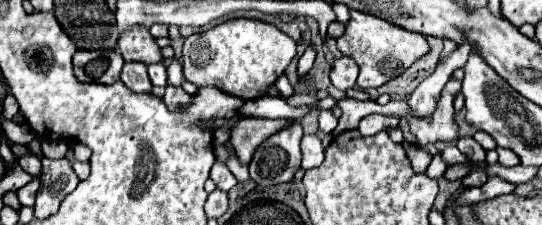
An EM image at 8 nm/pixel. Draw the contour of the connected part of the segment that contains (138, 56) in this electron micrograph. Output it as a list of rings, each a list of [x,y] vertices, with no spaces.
[[[130,28],[122,32],[118,40],[118,52],[126,62],[142,62],[142,64],[162,62],[164,66],[170,64],[162,58],[162,52],[156,40],[150,36],[148,28]]]

